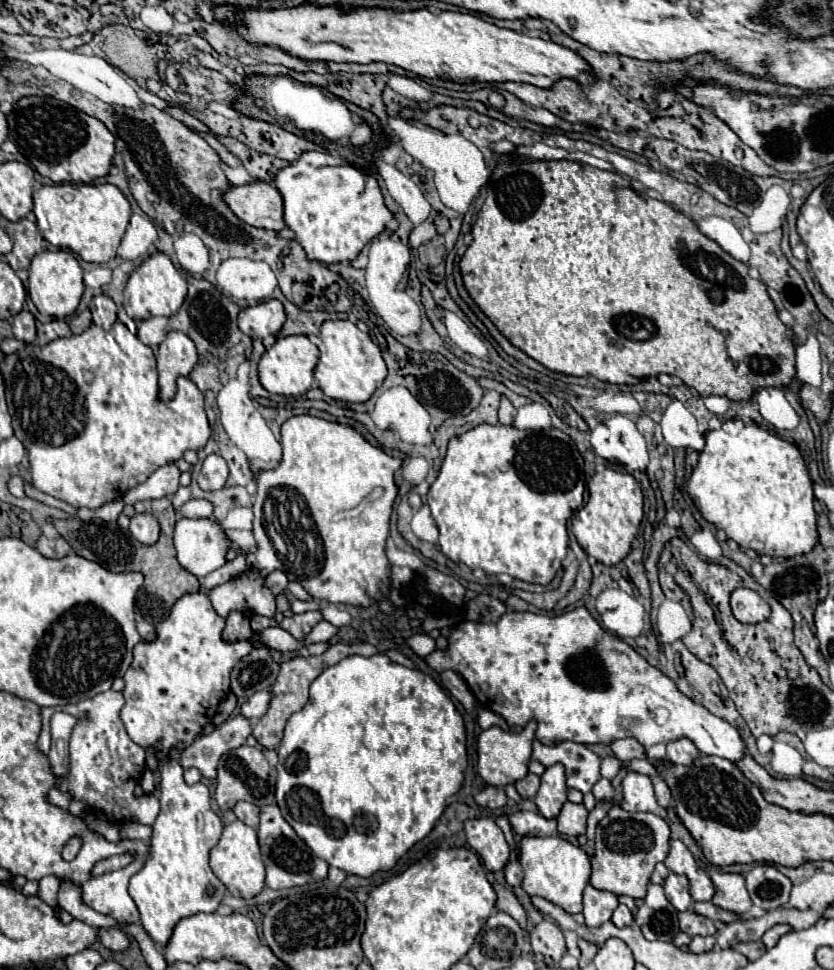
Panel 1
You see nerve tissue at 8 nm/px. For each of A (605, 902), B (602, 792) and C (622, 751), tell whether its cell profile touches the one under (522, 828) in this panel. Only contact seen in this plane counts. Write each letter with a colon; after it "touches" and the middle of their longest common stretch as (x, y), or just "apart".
A: apart
B: apart
C: apart

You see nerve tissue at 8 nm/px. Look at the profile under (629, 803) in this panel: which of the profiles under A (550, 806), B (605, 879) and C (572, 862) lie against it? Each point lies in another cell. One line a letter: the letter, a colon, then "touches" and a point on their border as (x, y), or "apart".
A: apart
B: touches (640, 811)
C: apart

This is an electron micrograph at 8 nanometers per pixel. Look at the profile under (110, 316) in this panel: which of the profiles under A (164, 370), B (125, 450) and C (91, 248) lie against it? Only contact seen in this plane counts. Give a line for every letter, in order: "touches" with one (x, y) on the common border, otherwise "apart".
A: apart
B: touches (103, 327)
C: apart

